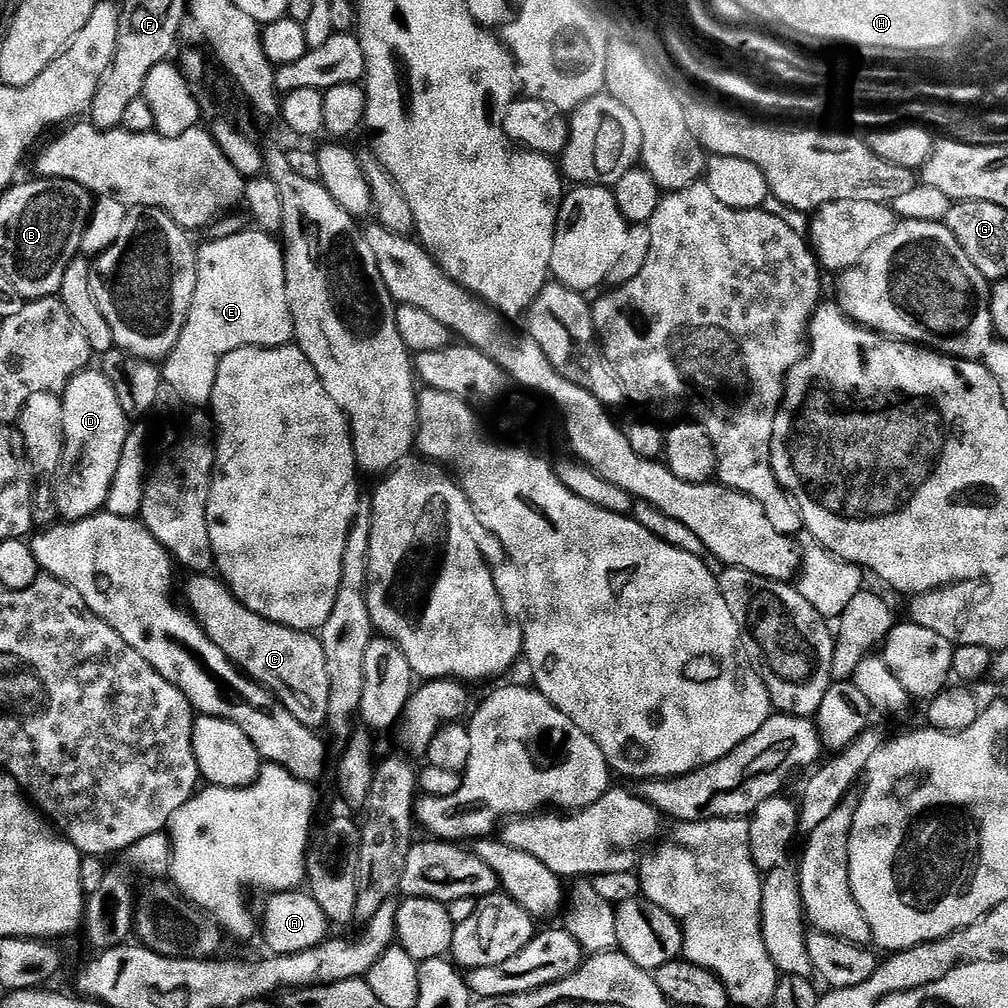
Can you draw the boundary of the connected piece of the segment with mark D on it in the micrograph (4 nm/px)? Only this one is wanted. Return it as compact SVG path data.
M85 370L62 390L64 401L64 453L55 469L56 508L65 521L81 520L107 505L110 486L118 470L122 446L130 431L130 418L114 394L103 371Z

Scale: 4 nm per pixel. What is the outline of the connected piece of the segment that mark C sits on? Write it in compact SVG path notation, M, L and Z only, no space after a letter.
M196 574L191 579L184 588L187 611L195 616L214 646L218 646L248 679L269 689L302 726L323 729L330 710L330 678L326 674L326 654L322 654L319 635L311 631L299 632L254 614L215 575Z

